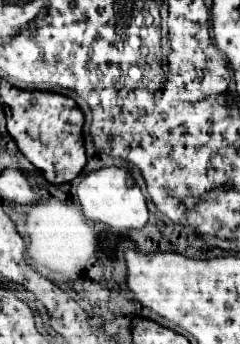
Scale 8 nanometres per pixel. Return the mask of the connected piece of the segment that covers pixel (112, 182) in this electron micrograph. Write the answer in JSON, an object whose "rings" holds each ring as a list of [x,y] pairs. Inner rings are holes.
{"rings":[[[106,167],[84,175],[78,185],[78,199],[82,205],[82,213],[92,219],[100,221],[108,227],[126,231],[126,229],[142,229],[148,221],[148,207],[140,187],[134,183],[132,175],[124,167]]]}

